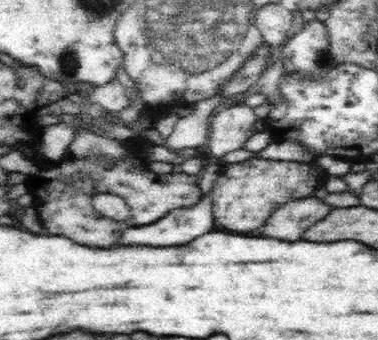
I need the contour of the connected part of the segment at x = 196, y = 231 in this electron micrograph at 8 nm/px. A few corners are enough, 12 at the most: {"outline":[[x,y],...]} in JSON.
{"outline":[[209,195],[157,222],[128,228],[121,244],[183,246],[213,230]]}

